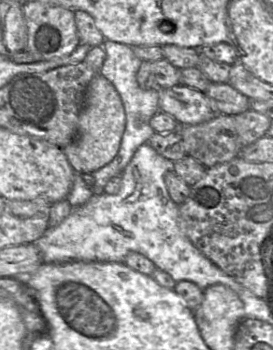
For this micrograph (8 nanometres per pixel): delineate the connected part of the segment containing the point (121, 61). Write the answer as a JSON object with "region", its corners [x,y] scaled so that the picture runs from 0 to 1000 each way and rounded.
{"region":[[[381,114],[377,140],[385,143],[388,166],[359,209],[396,226],[436,266],[458,314],[462,363],[443,397],[436,431],[418,454],[363,486],[330,494],[348,511],[348,526],[337,534],[344,557],[385,551],[381,534],[396,517],[421,503],[443,503],[502,426],[542,406],[546,394],[568,377],[549,360],[549,340],[586,317],[582,249],[527,257],[502,234],[502,209],[520,171],[491,154],[484,134],[462,126]]]}

